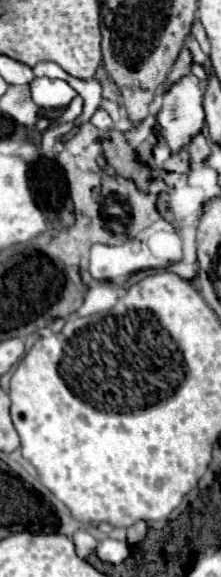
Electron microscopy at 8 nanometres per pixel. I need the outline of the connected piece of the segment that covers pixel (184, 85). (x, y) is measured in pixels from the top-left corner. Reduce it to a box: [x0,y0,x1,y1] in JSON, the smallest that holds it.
[155,74,205,154]

